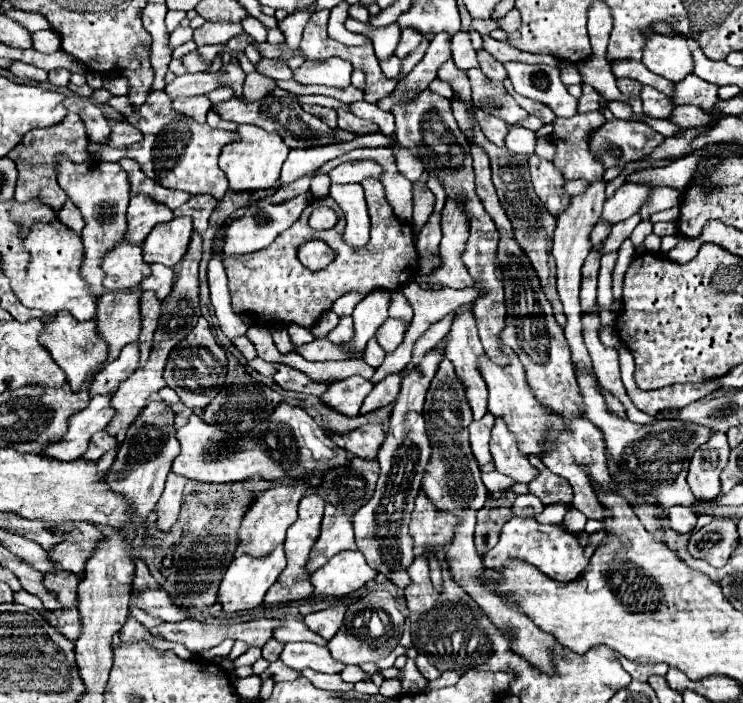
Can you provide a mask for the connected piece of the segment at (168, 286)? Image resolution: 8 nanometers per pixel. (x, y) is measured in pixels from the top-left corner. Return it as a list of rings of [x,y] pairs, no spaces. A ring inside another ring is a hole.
[[[152,264],[152,274],[142,280],[142,290],[154,290],[162,300],[170,294],[174,284],[174,270],[162,264]]]

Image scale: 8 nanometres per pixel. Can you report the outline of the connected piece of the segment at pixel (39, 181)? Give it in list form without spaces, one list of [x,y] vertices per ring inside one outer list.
[[[68,112],[68,116],[54,124],[54,126],[48,126],[48,128],[38,128],[38,130],[32,130],[28,132],[20,144],[16,148],[12,148],[8,152],[8,158],[14,160],[14,164],[18,166],[18,184],[16,184],[16,200],[18,202],[28,202],[28,200],[40,200],[42,204],[50,206],[54,212],[58,212],[64,202],[68,200],[68,196],[64,194],[64,190],[56,184],[56,170],[54,170],[54,152],[66,152],[66,156],[70,160],[76,160],[76,162],[84,162],[88,160],[88,134],[86,134],[86,128],[84,128],[84,122]]]

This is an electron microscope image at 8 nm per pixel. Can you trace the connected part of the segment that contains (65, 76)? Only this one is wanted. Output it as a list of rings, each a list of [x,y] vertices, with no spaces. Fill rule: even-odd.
[[[62,68],[62,70],[52,70],[52,72],[48,74],[48,80],[50,80],[50,84],[54,84],[54,86],[68,86],[68,82],[70,82],[70,72],[68,72],[66,68]]]

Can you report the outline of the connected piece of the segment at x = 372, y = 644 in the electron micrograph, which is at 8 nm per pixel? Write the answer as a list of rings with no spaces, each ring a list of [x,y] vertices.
[[[342,626],[338,630],[338,634],[328,642],[328,650],[330,650],[332,658],[338,662],[344,662],[344,664],[378,662],[386,654],[390,654],[390,650],[394,648],[392,644],[396,642],[394,638],[390,638],[390,644],[384,642],[384,638],[372,638],[372,640],[364,638],[366,642],[364,640],[358,642],[356,638],[348,638],[346,634],[348,634],[348,630],[346,630],[346,626]]]

